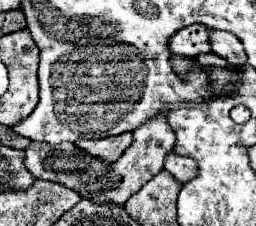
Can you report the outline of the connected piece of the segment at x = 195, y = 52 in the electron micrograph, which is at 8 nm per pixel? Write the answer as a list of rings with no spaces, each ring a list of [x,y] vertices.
[[[190,25],[186,29],[180,29],[170,39],[170,51],[182,57],[196,59],[202,53],[210,53],[210,29],[204,25]]]

